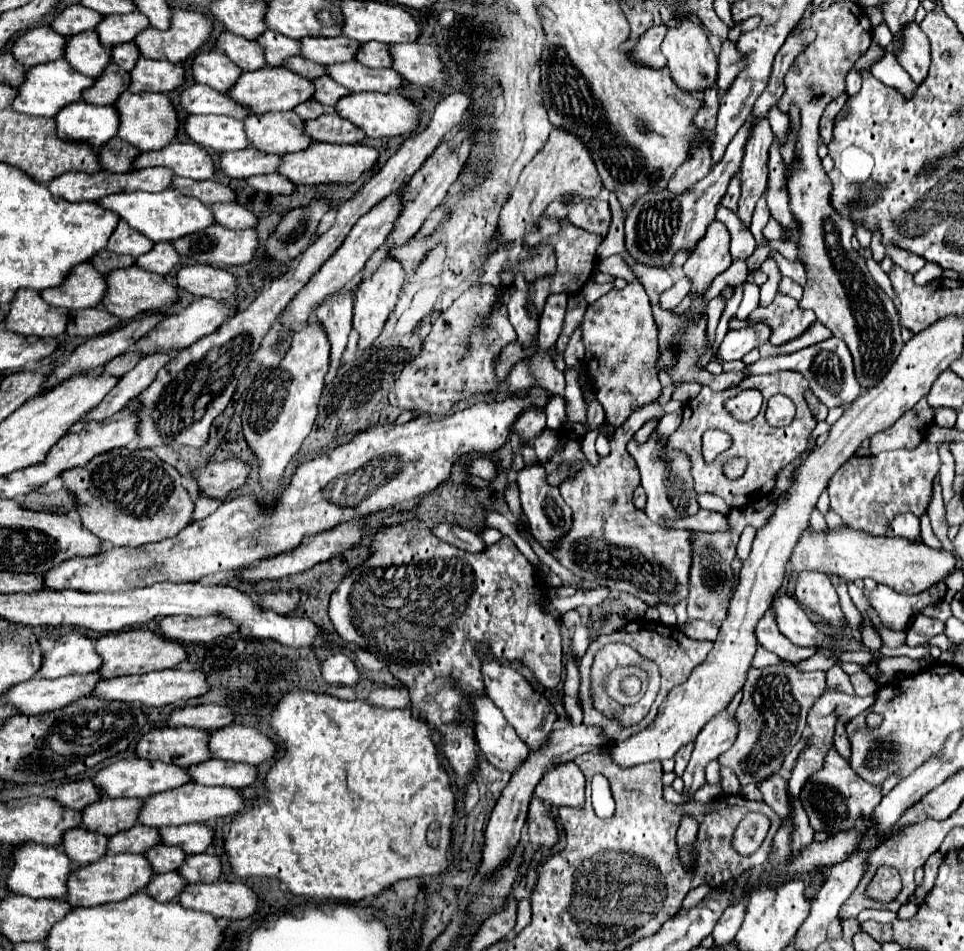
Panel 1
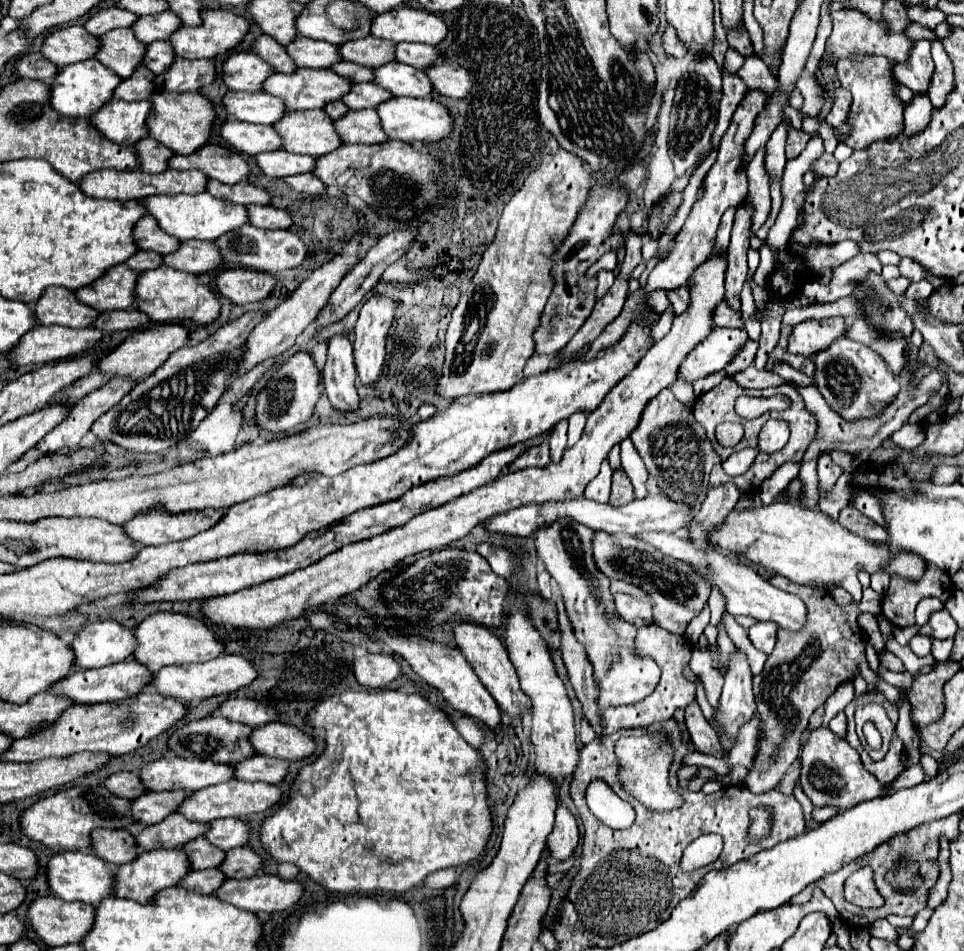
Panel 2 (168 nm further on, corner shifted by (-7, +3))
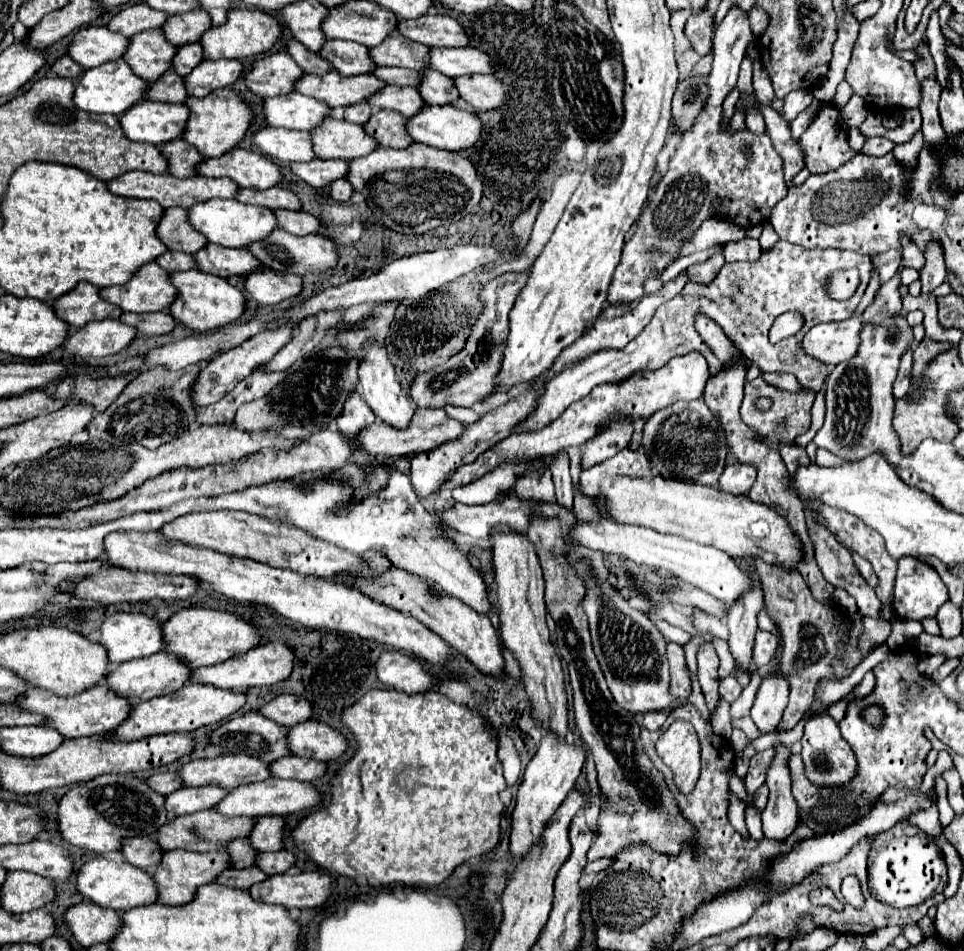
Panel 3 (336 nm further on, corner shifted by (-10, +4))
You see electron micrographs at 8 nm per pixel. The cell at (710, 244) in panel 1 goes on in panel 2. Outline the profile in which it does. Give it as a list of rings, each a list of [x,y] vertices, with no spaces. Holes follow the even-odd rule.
[[[713,252],[701,266],[697,266],[689,278],[689,294],[691,294],[691,300],[689,300],[689,308],[675,316],[673,320],[673,326],[671,326],[671,332],[667,336],[663,336],[659,342],[655,342],[647,354],[641,358],[641,362],[605,396],[605,400],[601,402],[601,406],[593,412],[589,412],[589,420],[587,420],[587,426],[583,430],[583,436],[581,440],[573,446],[573,448],[567,448],[563,458],[559,462],[549,462],[549,466],[545,468],[525,468],[525,470],[517,470],[517,472],[505,472],[501,474],[497,480],[489,482],[487,486],[481,486],[461,498],[455,498],[453,502],[447,502],[435,510],[427,510],[425,514],[419,514],[415,516],[411,522],[407,522],[405,526],[399,526],[399,528],[393,528],[381,536],[373,536],[369,540],[363,540],[363,542],[355,542],[355,544],[349,544],[349,546],[343,546],[341,550],[325,556],[323,560],[319,560],[317,564],[311,564],[309,568],[303,568],[303,570],[297,570],[293,574],[285,574],[281,578],[275,578],[275,580],[267,580],[263,584],[257,584],[257,586],[251,586],[251,588],[243,588],[239,592],[233,592],[233,594],[227,594],[227,596],[217,596],[217,598],[207,598],[207,600],[201,600],[201,614],[203,614],[203,620],[213,624],[213,626],[231,626],[231,628],[245,628],[245,630],[271,630],[287,620],[295,620],[295,618],[303,618],[303,614],[309,610],[309,606],[321,606],[321,604],[327,604],[327,602],[333,602],[337,600],[339,596],[343,594],[351,594],[355,592],[359,586],[363,586],[369,578],[377,576],[381,570],[387,570],[391,568],[395,562],[403,560],[405,556],[411,556],[411,554],[419,554],[419,552],[425,552],[425,550],[439,550],[439,548],[445,548],[449,546],[451,542],[463,538],[471,528],[475,528],[477,524],[497,516],[497,514],[503,514],[507,510],[515,510],[519,506],[525,506],[525,504],[541,504],[541,502],[559,502],[559,500],[573,500],[573,498],[583,498],[583,490],[585,486],[599,474],[599,466],[601,462],[607,458],[609,450],[613,448],[613,444],[619,444],[623,438],[627,438],[633,428],[637,426],[639,418],[641,418],[641,412],[645,408],[645,404],[657,396],[657,392],[661,392],[663,388],[671,386],[675,380],[677,380],[677,372],[679,372],[679,366],[685,362],[685,358],[691,354],[691,350],[703,342],[711,330],[713,330],[713,312],[717,308],[717,304],[723,300],[723,294],[725,294],[725,272],[727,272],[727,252]]]

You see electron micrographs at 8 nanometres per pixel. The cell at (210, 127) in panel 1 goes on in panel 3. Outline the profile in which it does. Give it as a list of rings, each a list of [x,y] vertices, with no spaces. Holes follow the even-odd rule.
[[[264,127],[254,135],[254,143],[274,161],[296,163],[316,159],[312,149],[312,137],[304,131]]]

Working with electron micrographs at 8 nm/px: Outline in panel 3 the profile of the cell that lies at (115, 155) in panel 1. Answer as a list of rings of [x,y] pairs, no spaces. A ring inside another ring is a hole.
[[[172,141],[168,145],[162,145],[160,151],[166,153],[168,161],[170,161],[170,175],[174,177],[194,177],[196,173],[196,165],[204,161],[202,153],[198,153],[198,149],[186,141]]]

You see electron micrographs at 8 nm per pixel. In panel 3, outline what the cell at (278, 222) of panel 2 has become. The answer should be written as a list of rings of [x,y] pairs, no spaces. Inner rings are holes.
[[[274,211],[280,217],[280,227],[292,235],[310,235],[320,231],[320,221],[304,211]]]

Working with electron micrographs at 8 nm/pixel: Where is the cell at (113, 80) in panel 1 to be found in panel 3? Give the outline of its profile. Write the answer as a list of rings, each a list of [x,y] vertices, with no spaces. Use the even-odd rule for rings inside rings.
[[[168,71],[164,77],[160,77],[160,81],[150,85],[146,97],[154,101],[166,101],[166,103],[184,103],[188,99],[186,93],[188,91],[184,85],[184,77]]]

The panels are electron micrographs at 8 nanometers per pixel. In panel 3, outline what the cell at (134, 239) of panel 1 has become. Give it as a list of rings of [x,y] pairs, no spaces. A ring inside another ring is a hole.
[[[182,207],[166,209],[156,231],[170,251],[198,253],[202,247],[208,245],[208,239],[190,225],[188,209],[182,209]]]

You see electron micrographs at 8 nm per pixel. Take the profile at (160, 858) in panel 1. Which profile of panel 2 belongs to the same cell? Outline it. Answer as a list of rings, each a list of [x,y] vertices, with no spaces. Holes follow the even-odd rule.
[[[203,836],[187,842],[181,850],[187,854],[191,870],[217,868],[223,862],[223,856],[225,856],[223,850],[217,850],[215,846],[209,846],[209,842]]]

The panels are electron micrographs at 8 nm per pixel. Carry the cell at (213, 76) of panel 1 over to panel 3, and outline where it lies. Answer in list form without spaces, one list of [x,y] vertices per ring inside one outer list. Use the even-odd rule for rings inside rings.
[[[274,53],[266,55],[264,59],[258,59],[254,63],[254,69],[246,75],[246,85],[250,91],[262,95],[262,97],[278,97],[288,95],[294,91],[294,83],[304,75],[304,71],[296,65],[296,61],[288,53]]]

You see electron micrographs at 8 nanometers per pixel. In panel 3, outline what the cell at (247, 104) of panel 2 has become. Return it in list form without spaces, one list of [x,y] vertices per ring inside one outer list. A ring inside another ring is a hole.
[[[290,93],[264,99],[264,115],[272,127],[298,131],[308,131],[310,127],[310,131],[314,131],[324,123],[326,117],[332,117],[332,107],[326,101],[318,101],[314,97]]]

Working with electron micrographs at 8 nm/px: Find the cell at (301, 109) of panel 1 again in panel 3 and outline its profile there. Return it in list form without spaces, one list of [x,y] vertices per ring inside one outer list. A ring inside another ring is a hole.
[[[364,103],[364,105],[350,105],[348,109],[344,109],[344,119],[350,121],[350,123],[364,125],[364,123],[368,123],[370,113],[372,113],[372,109],[370,109],[368,103]]]

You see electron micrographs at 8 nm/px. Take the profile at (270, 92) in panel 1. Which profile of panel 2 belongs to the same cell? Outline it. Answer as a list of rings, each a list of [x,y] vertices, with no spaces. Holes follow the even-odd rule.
[[[297,68],[293,74],[271,74],[261,90],[283,100],[285,108],[309,110],[323,108],[325,102],[339,100],[349,90],[349,82],[331,70],[313,70],[313,68]]]

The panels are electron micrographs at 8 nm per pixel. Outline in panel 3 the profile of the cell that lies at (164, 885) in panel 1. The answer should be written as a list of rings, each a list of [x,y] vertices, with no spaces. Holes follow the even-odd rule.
[[[252,867],[252,869],[230,869],[228,873],[224,873],[224,877],[220,877],[218,883],[228,885],[228,887],[250,889],[252,885],[256,885],[260,881],[266,881],[266,879],[268,879],[268,875],[262,869]]]

